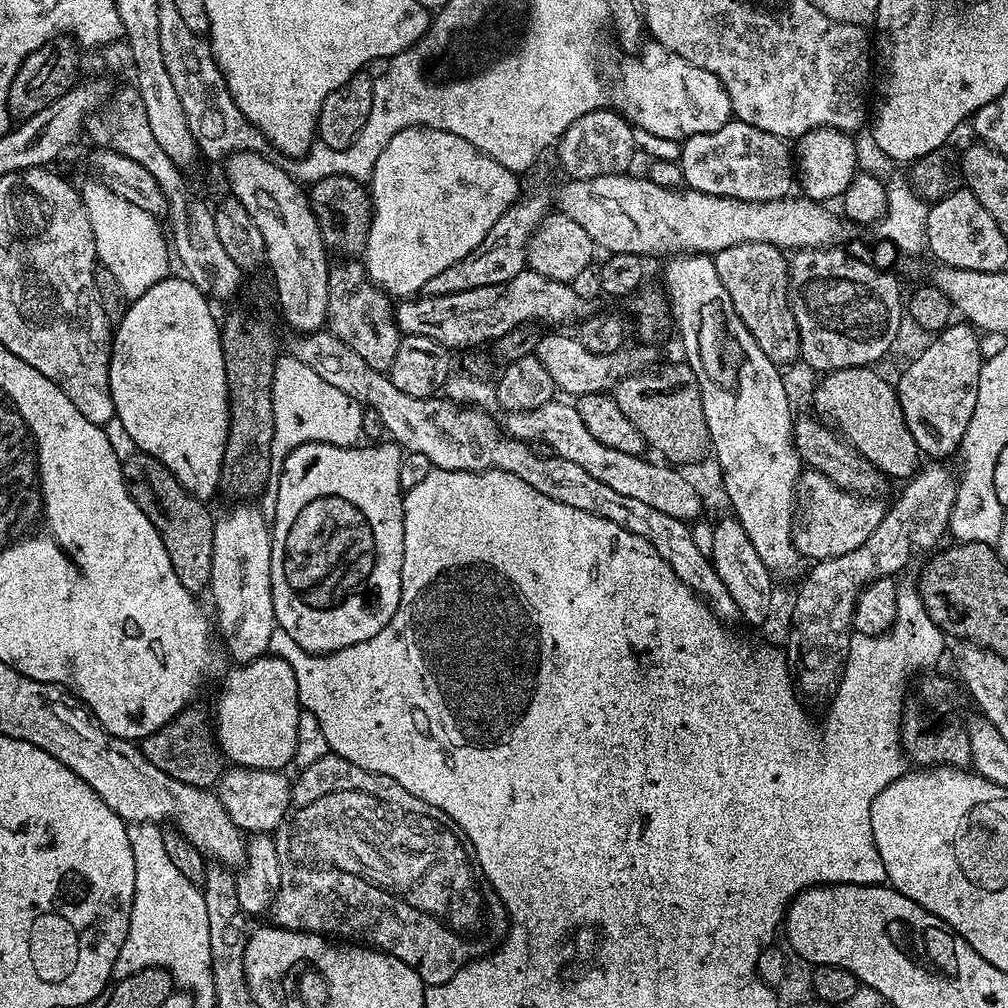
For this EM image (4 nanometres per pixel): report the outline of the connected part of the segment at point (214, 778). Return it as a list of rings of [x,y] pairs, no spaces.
[[[196,707],[185,708],[173,720],[166,722],[166,726],[144,737],[142,747],[146,758],[150,758],[150,762],[154,762],[154,766],[162,770],[162,774],[170,774],[170,778],[178,778],[178,782],[186,782],[190,786],[211,789],[225,771],[226,761],[209,713],[207,716],[202,709]]]

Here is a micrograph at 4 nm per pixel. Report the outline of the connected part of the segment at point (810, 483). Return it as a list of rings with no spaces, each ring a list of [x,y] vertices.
[[[805,467],[803,471],[801,471],[800,481],[796,483],[796,519],[794,521],[794,531],[792,534],[800,555],[807,558],[809,561],[815,562],[817,560],[825,560],[826,558],[838,558],[842,554],[850,554],[850,550],[858,550],[858,546],[862,546],[862,542],[866,542],[866,538],[870,538],[870,534],[874,534],[874,530],[878,530],[878,522],[882,522],[882,518],[884,517],[886,504],[876,499],[880,498],[861,496],[855,492],[848,492],[845,488],[840,488],[836,485],[830,478],[826,478],[826,474],[822,474],[813,468]]]

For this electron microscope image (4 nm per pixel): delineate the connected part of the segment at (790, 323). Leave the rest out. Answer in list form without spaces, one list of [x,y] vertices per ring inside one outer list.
[[[746,242],[715,253],[714,259],[718,278],[722,278],[722,286],[726,286],[726,294],[730,294],[730,302],[734,302],[738,318],[746,322],[746,330],[754,334],[754,342],[762,346],[762,354],[777,366],[799,361],[798,322],[794,322],[788,301],[789,257],[773,244]]]

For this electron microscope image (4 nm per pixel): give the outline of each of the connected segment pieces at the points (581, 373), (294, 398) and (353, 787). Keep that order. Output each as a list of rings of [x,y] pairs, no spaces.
[[[548,334],[541,335],[538,346],[536,347],[535,356],[540,359],[542,366],[546,366],[546,370],[556,383],[557,389],[565,397],[575,398],[582,394],[594,394],[595,392],[608,392],[615,389],[618,381],[626,379],[626,377],[632,375],[634,372],[643,372],[651,369],[652,364],[656,360],[656,352],[652,349],[652,346],[644,346],[648,348],[632,348],[627,350],[621,350],[616,353],[610,354],[594,354],[586,350],[586,346],[577,339],[575,335],[570,336],[548,336]]]
[[[281,355],[277,359],[272,397],[274,398],[273,465],[283,464],[285,458],[303,444],[322,442],[350,448],[361,443],[362,405],[354,398],[350,398],[350,394],[342,394],[342,390],[330,386],[330,382],[325,382],[319,374],[314,374],[314,370],[310,370],[310,366],[296,359],[295,355]]]
[[[329,754],[318,758],[314,766],[306,766],[299,769],[292,785],[292,806],[288,809],[287,816],[280,823],[279,828],[274,833],[276,849],[278,850],[278,862],[282,866],[282,878],[280,879],[280,889],[276,895],[276,901],[271,906],[271,923],[278,928],[288,928],[292,932],[315,932],[317,934],[333,934],[337,932],[337,937],[352,938],[348,936],[356,935],[365,945],[371,946],[382,952],[389,952],[394,958],[406,962],[421,976],[425,985],[431,986],[450,982],[458,970],[465,968],[472,960],[477,959],[495,949],[508,935],[508,912],[504,908],[504,903],[498,898],[498,894],[492,888],[492,884],[486,878],[478,858],[474,854],[474,846],[470,838],[466,838],[464,831],[438,806],[430,806],[422,798],[414,798],[410,790],[398,786],[394,778],[374,774],[370,770],[362,770],[354,766],[354,762],[346,762],[346,758]]]

